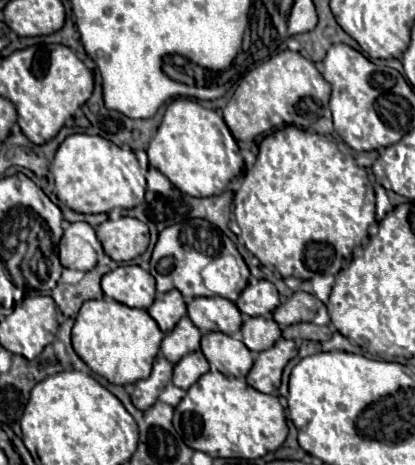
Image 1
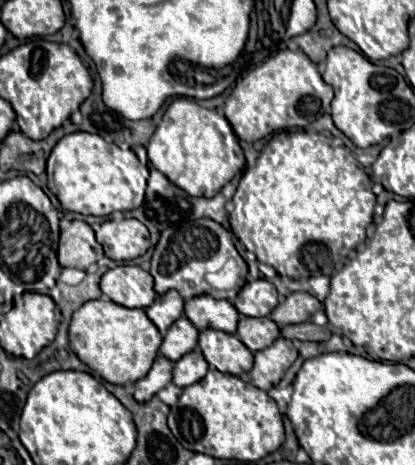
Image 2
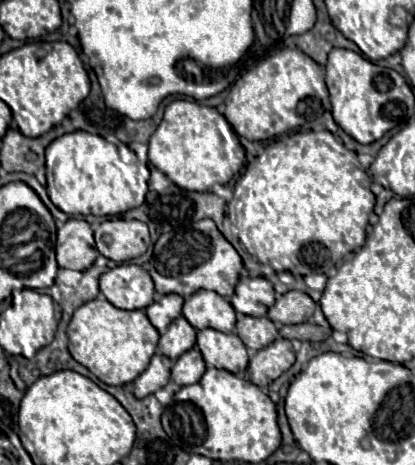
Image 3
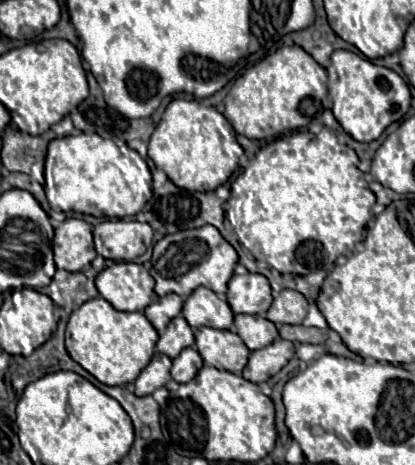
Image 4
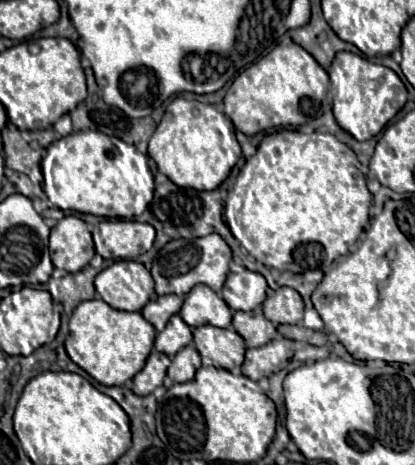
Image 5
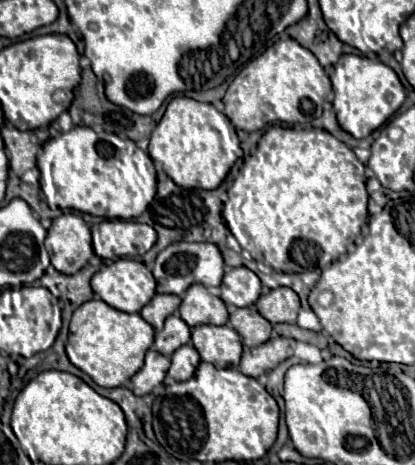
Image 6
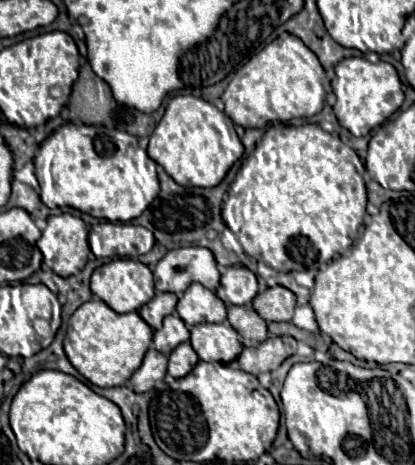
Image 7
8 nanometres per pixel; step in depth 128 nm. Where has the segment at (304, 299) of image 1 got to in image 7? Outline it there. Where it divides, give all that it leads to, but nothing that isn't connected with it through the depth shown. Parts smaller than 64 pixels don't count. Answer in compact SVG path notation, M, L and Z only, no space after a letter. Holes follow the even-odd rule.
M274 286L258 294L252 304L266 322L290 322L296 306L296 296L284 286Z

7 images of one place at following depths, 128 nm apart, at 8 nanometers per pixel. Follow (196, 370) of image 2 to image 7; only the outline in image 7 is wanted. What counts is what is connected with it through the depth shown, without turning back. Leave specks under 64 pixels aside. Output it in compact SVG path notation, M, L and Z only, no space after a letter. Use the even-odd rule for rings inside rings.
M190 342L180 344L180 348L176 348L168 358L168 374L174 378L184 378L198 362L198 354L192 350Z

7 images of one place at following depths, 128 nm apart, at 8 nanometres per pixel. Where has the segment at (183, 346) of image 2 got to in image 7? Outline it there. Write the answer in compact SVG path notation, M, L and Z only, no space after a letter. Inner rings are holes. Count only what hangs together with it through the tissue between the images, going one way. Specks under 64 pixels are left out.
M170 314L164 318L164 326L154 332L154 346L158 352L164 352L166 356L182 342L190 340L188 326L182 322L178 314Z

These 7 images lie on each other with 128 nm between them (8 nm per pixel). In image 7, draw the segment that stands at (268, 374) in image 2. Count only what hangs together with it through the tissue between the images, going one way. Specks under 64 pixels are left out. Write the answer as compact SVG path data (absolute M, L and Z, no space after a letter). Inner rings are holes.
M270 336L254 348L244 348L238 358L238 366L254 376L260 372L272 372L296 352L296 346L298 342L290 336Z

